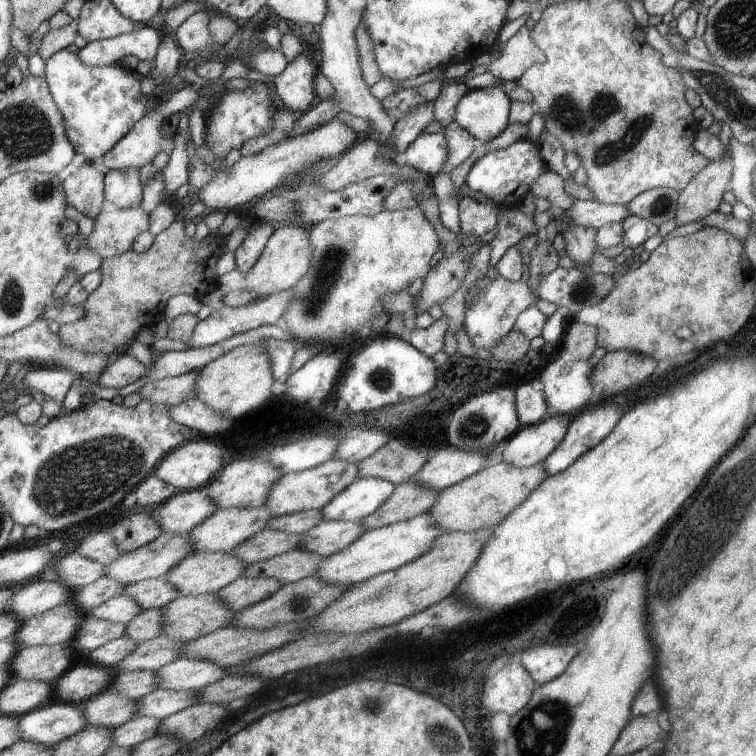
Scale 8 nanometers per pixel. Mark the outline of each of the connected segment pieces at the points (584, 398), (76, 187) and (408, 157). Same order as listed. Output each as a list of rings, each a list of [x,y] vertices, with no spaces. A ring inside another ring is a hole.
[[[564,356],[550,362],[540,376],[540,389],[550,413],[573,417],[585,409],[594,392],[592,370],[597,360],[571,360]]]
[[[84,163],[76,174],[70,174],[63,181],[70,206],[90,219],[96,219],[103,208],[104,175],[93,163]]]
[[[421,133],[406,148],[400,166],[412,166],[417,171],[434,177],[440,173],[446,160],[448,160],[446,138],[442,134]]]

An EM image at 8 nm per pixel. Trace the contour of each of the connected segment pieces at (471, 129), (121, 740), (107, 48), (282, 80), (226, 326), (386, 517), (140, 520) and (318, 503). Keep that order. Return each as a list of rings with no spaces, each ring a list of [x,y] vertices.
[[[470,88],[456,104],[454,120],[474,139],[493,141],[508,127],[510,100],[503,89]]]
[[[136,715],[125,724],[114,728],[112,745],[132,749],[134,746],[158,735],[160,722],[162,720],[158,720],[158,718]]]
[[[152,24],[117,38],[88,43],[77,56],[88,66],[110,66],[128,55],[136,56],[139,61],[153,62],[162,36],[164,32]]]
[[[307,47],[306,50],[289,62],[288,67],[273,82],[280,100],[297,112],[307,112],[318,100],[314,82],[318,66],[313,60],[313,52]]]
[[[292,289],[284,290],[278,294],[272,294],[269,297],[258,299],[254,303],[248,304],[242,307],[226,307],[225,305],[213,309],[210,316],[206,320],[199,321],[194,328],[194,333],[186,344],[188,348],[192,350],[198,350],[198,348],[206,348],[206,346],[214,346],[214,344],[220,344],[236,334],[242,334],[260,326],[270,326],[282,321],[282,314],[286,312],[286,304],[292,300]]]
[[[418,480],[396,484],[392,496],[376,512],[359,522],[362,522],[362,526],[373,530],[393,523],[408,521],[431,511],[438,496],[440,496],[440,490],[422,486],[422,482]]]
[[[132,514],[108,529],[118,548],[133,552],[161,537],[165,531],[152,514]]]
[[[334,458],[314,468],[296,473],[286,473],[274,486],[265,506],[268,506],[277,517],[309,509],[321,510],[360,478],[361,467],[358,462],[346,462],[346,460]]]

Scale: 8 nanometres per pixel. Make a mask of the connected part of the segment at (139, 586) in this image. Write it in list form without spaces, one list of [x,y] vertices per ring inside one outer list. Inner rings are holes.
[[[164,576],[159,578],[145,579],[132,585],[126,585],[123,596],[138,600],[140,608],[154,609],[163,608],[178,596],[178,590],[166,581]]]

